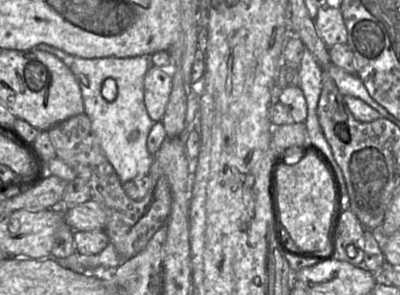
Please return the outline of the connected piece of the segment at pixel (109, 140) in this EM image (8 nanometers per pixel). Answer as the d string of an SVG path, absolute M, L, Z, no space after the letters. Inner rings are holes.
M47 44L36 45L31 50L53 54L73 72L81 89L84 114L89 117L93 133L121 183L148 175L154 162L154 156L147 150L147 138L154 122L149 117L144 103L144 78L151 66L150 56L86 59ZM107 79L114 80L117 86L117 95L113 101L106 101L101 94L102 85ZM133 131L138 131L138 138L130 141L129 135Z

